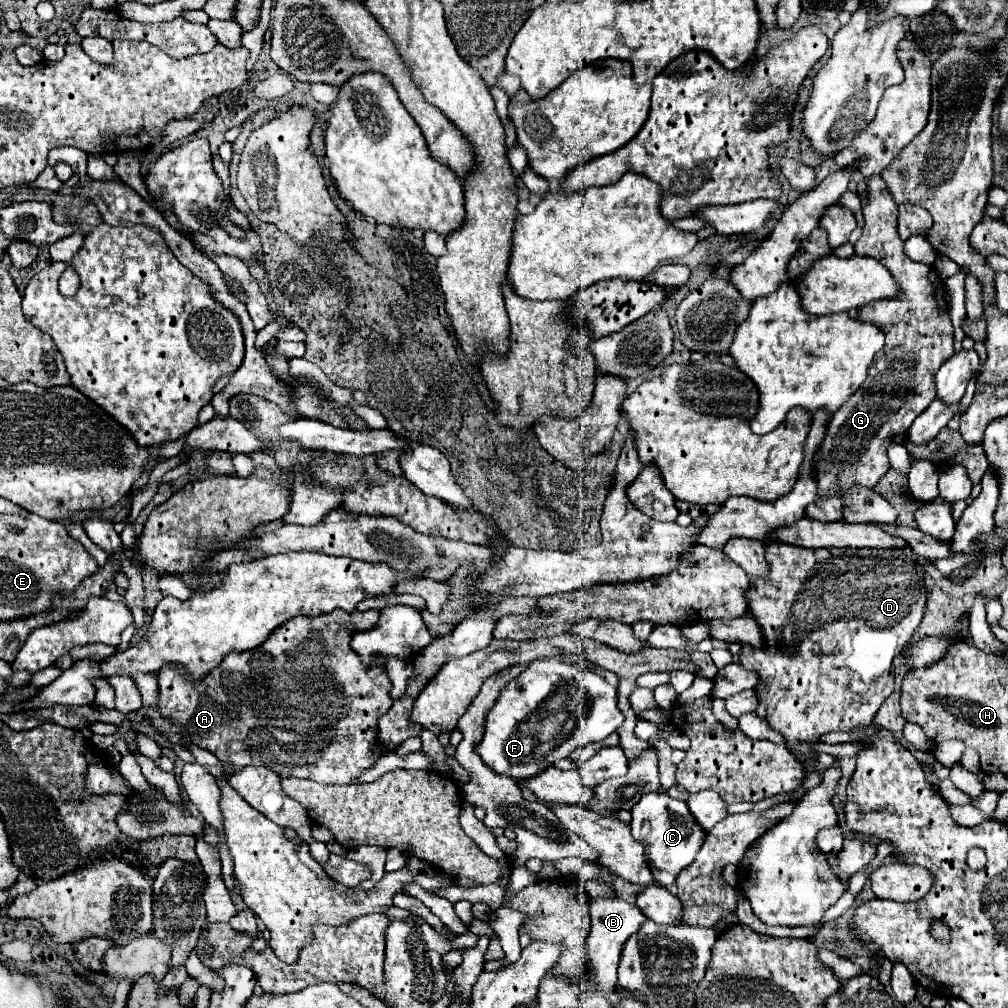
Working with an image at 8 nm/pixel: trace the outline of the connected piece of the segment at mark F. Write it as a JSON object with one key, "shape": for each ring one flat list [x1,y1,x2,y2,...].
{"shape":[[578,656,536,660,520,676,516,676,510,684,504,686,498,700,486,714,484,736,476,748,476,752,480,754,480,758,484,760,484,764,490,770,494,770,498,774,506,774,514,780,530,778,530,776,536,776,538,772,546,770,556,760,566,758,572,750,586,746,590,742,600,742,622,726,624,716,616,706,618,704,616,692,614,690,602,692,604,680,594,676,592,672,580,672,576,668,578,662,580,662]]}

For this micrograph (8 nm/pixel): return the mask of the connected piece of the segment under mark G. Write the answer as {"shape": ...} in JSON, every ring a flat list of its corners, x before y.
{"shape":[[874,176,874,178,868,180,868,198,862,202,862,208,864,208,866,224,864,224,862,236,854,244,854,254,856,256,870,256,870,258,876,258,878,262,882,262,888,268,888,272,894,276,894,280,898,282,900,292,898,292,896,298,876,300,876,302,870,302,868,306,860,308,858,320,878,326,886,334,886,346,882,348,882,352,878,352,878,358,870,366,868,378,864,380,862,388,854,396,850,396,850,400,828,422,824,442,818,448,818,452,814,456,814,464,812,464,814,478,816,478,816,484,818,484,818,498,834,496,834,494,838,494,846,488,856,486,856,484,864,486,864,488,874,488,876,486,876,482,890,468,890,462,888,462,888,456,886,456,888,444,892,442,894,436,906,434,906,430,910,428,914,418,930,406,930,402,936,396,936,392,934,392,934,374,954,354,954,348,952,348,954,330,952,330,952,320,946,312,944,282,940,280,938,272,932,266,914,262,902,252,904,242,900,240,900,236,896,232,898,204,894,202,892,194,888,192,882,176]]}

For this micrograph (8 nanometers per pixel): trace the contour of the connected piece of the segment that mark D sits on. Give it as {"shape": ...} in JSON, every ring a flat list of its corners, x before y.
{"shape":[[768,540,764,542,766,548,766,562,770,564,770,574,766,578,754,578,750,582,750,592,746,592,748,600,748,614,758,622,762,628,764,636,764,648,754,650,750,646,742,648,740,654,740,664,748,670,754,670,758,674,758,684,756,684,756,696,762,704,766,704,766,720,774,730,778,730,784,740,788,742,788,748,796,754,800,754,802,762,808,768,808,762,814,762,816,752,808,746,818,742,818,738,826,732,852,732,860,726,870,726,878,708,882,702,892,694,894,690,894,658,902,656,912,634,922,622,924,616,924,606,926,606,926,576,922,564,912,560,912,550,872,550,872,548,830,548,830,550,808,550,800,546,792,546,786,542,778,540]]}

